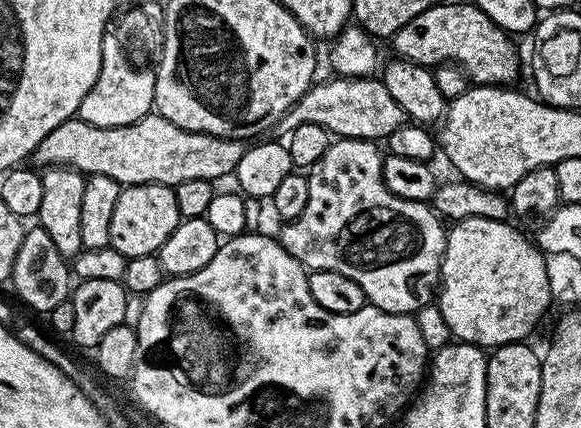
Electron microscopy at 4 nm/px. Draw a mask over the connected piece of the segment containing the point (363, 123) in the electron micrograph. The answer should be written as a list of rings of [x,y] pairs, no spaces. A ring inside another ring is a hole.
[[[340,76],[329,78],[321,84],[315,83],[292,105],[276,125],[277,131],[289,134],[296,126],[304,126],[304,122],[312,126],[324,126],[331,137],[343,140],[372,140],[384,142],[396,130],[400,130],[408,122],[406,111],[388,94],[388,86],[380,78],[374,76]]]

